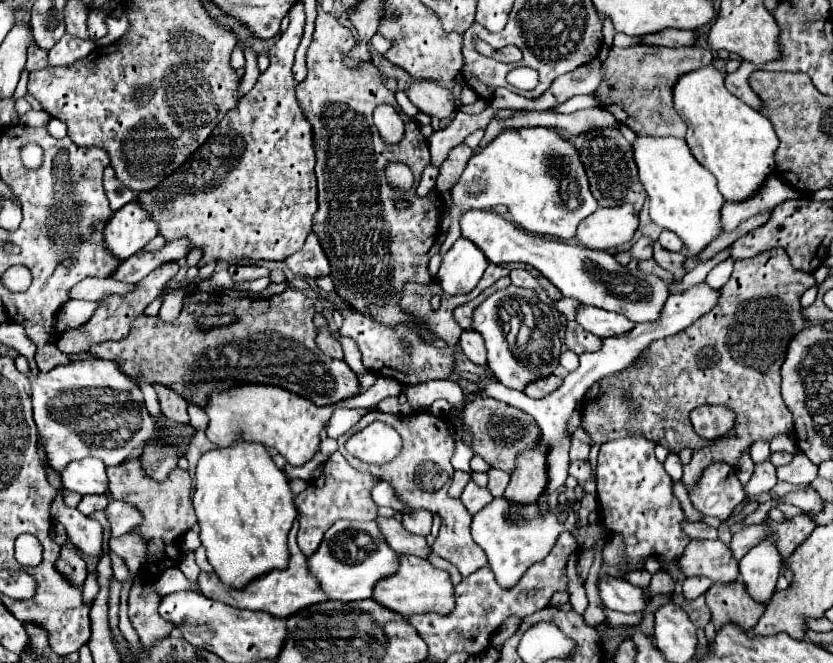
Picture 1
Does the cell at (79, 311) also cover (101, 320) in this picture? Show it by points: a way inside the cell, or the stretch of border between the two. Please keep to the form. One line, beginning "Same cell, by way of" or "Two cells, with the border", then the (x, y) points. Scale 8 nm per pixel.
Two cells, with the border (60, 335), (64, 334), (68, 329), (78, 328), (87, 323), (99, 307), (100, 302)

